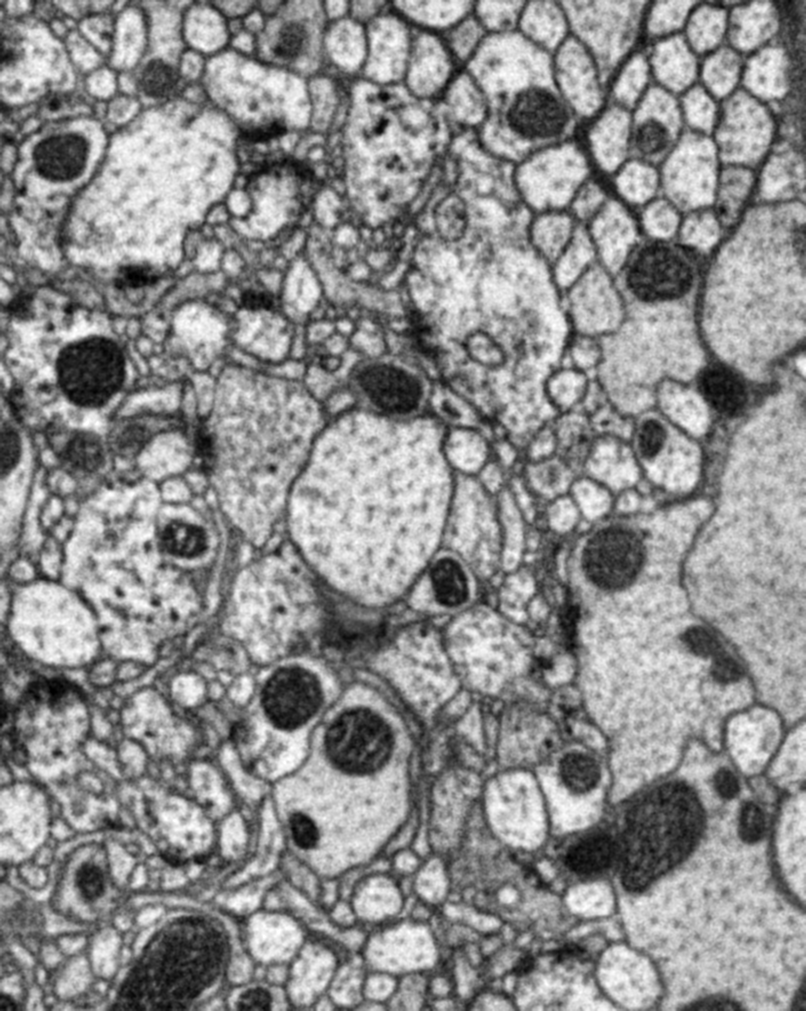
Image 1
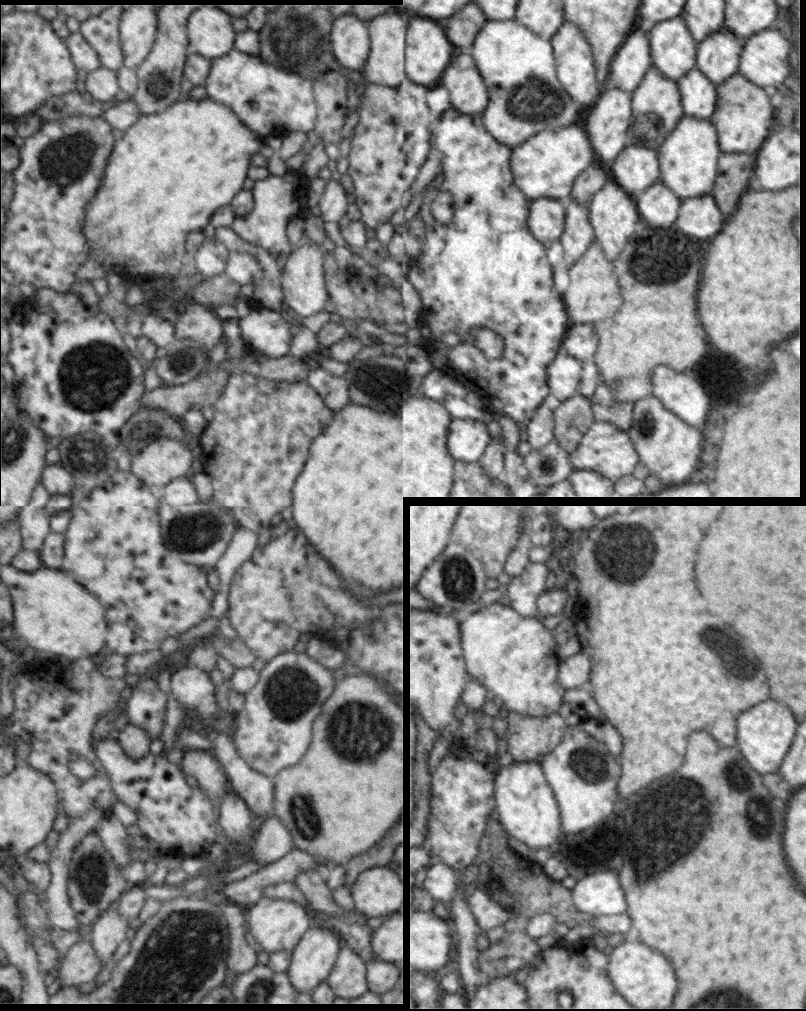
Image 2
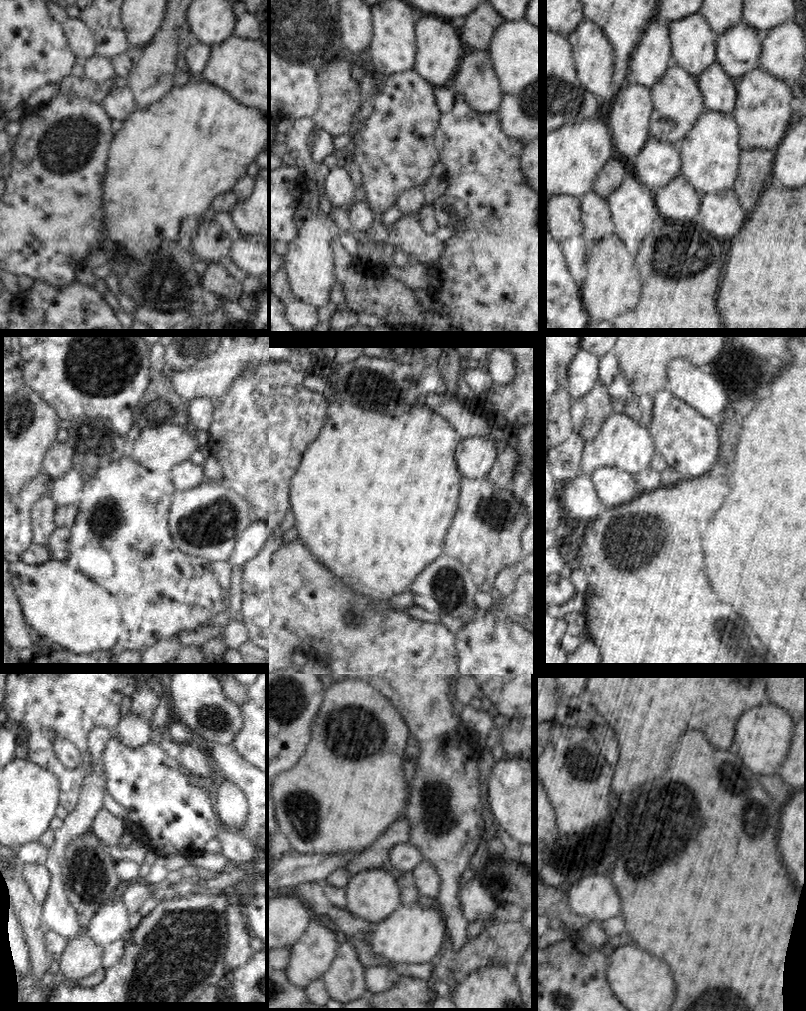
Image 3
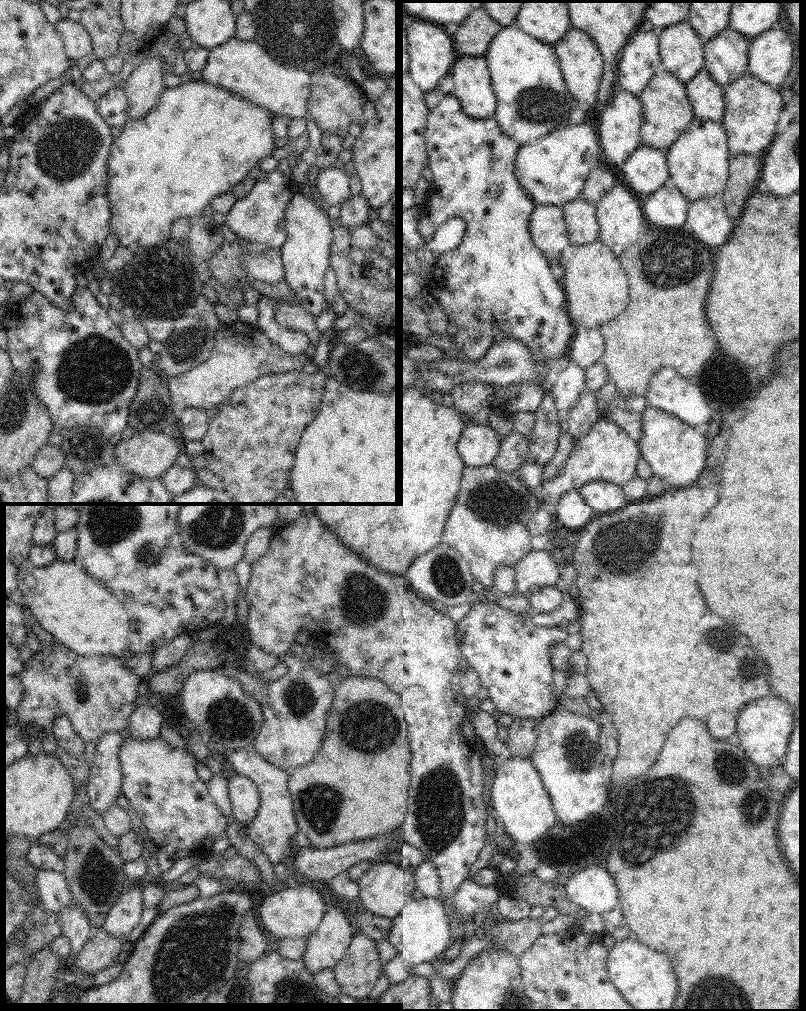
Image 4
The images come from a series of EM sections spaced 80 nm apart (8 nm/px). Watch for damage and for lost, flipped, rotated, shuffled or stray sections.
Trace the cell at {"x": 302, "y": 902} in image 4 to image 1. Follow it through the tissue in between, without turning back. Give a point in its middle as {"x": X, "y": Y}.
{"x": 271, "y": 938}

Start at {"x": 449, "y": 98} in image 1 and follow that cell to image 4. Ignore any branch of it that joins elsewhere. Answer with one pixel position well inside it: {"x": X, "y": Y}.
{"x": 471, "y": 78}

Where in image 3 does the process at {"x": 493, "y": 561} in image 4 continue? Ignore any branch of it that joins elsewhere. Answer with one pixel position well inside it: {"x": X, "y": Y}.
{"x": 485, "y": 533}

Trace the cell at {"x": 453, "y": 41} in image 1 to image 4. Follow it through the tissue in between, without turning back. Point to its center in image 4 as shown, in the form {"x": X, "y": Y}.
{"x": 473, "y": 39}

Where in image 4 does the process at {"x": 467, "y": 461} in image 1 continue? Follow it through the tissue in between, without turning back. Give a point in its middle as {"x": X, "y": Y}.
{"x": 478, "y": 445}

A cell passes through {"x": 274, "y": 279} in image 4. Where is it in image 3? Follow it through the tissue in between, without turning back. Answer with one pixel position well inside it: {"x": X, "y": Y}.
{"x": 253, "y": 255}

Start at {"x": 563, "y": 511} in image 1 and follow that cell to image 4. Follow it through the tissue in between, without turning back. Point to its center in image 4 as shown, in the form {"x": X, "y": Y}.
{"x": 573, "y": 509}

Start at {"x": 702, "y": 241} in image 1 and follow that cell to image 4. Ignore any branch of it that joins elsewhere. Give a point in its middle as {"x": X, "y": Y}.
{"x": 706, "y": 220}

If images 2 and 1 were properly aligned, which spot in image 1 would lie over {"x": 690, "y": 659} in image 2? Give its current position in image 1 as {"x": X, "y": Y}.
{"x": 684, "y": 661}

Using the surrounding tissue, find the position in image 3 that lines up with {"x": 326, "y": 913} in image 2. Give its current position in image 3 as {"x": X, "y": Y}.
{"x": 320, "y": 916}

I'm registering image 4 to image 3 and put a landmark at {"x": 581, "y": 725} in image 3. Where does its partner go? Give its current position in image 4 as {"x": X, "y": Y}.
{"x": 576, "y": 720}

